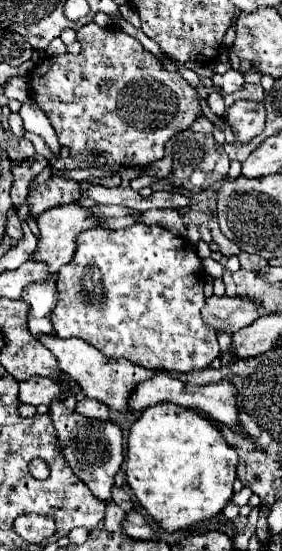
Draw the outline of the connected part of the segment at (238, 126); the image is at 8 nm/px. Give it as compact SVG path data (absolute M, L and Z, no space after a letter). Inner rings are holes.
M239 100L227 110L227 122L233 126L233 134L237 138L237 144L245 144L253 136L263 132L265 106L251 102L251 100Z

